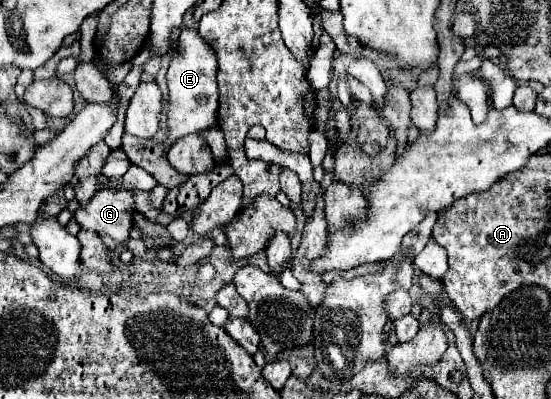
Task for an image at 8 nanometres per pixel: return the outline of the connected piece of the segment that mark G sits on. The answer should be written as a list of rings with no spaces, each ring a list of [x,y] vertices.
[[[102,189],[86,207],[78,207],[74,219],[82,225],[82,229],[108,235],[116,243],[126,245],[132,229],[132,211],[134,199],[130,191]]]

